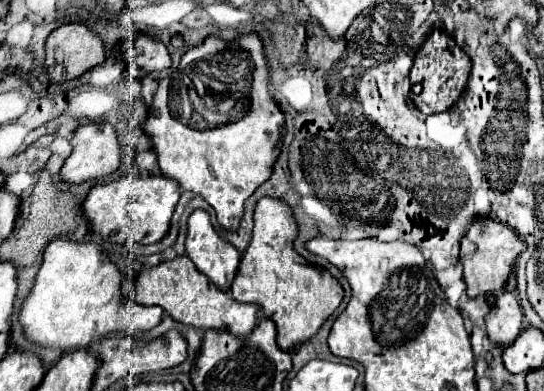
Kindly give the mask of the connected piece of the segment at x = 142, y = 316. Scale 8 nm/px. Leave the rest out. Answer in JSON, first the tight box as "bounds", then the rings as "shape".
{"bounds":[19,239,161,351],"shape":[[[55,239],[43,253],[41,269],[25,297],[19,313],[19,323],[27,341],[59,349],[77,351],[103,339],[107,333],[119,331],[149,331],[159,325],[161,307],[141,307],[123,299],[121,271],[107,259],[107,253],[94,243],[73,243]]]}

